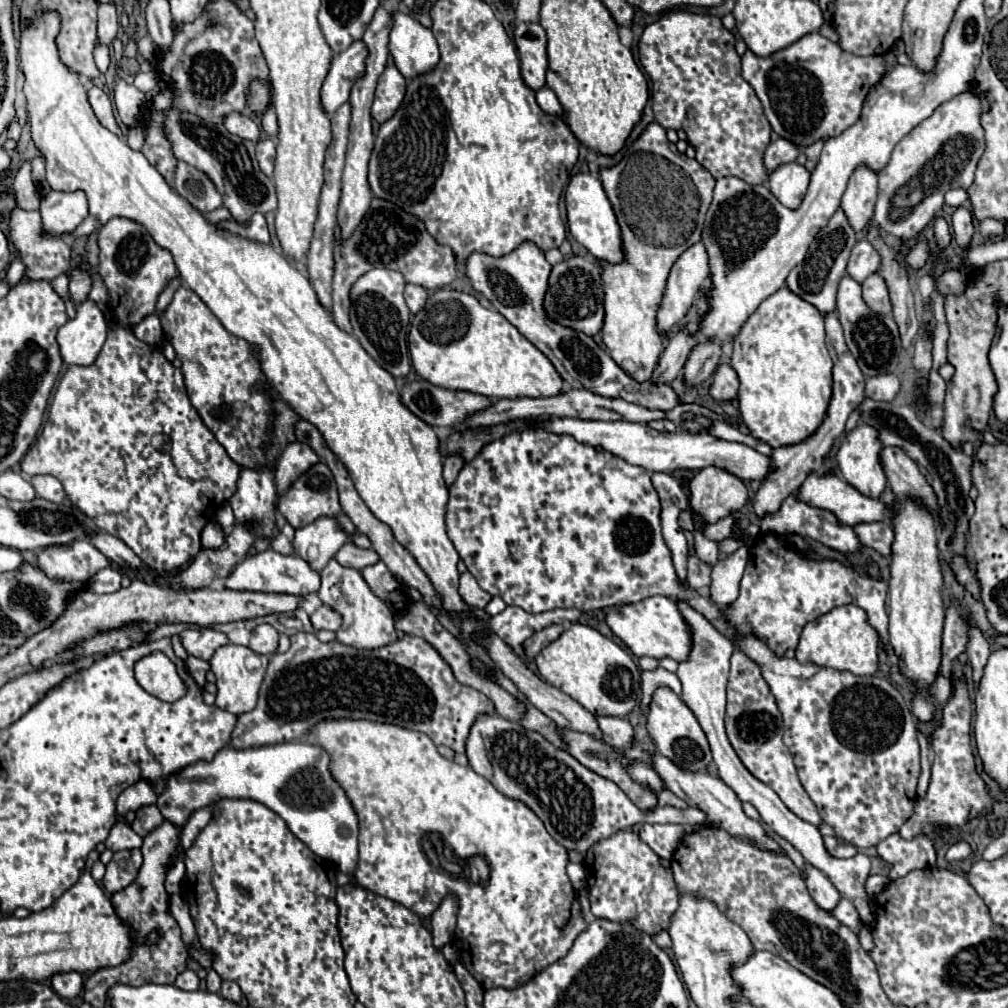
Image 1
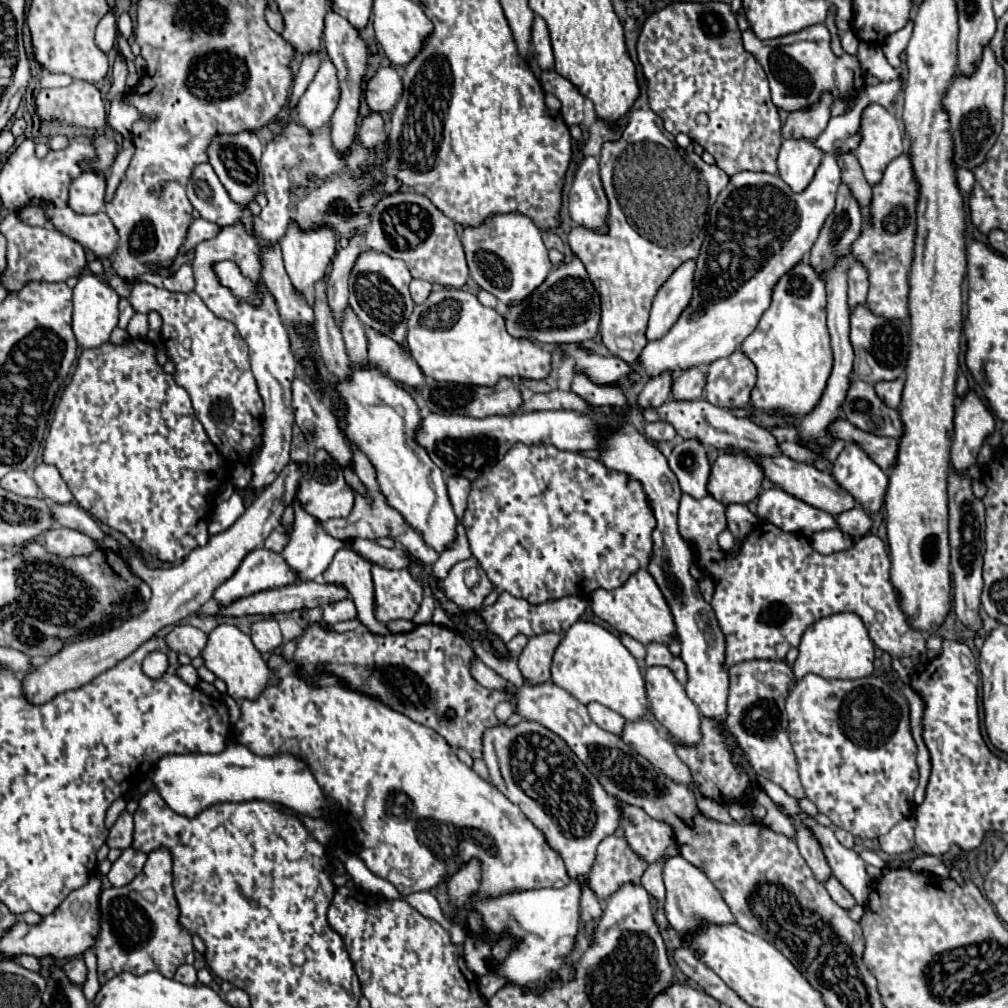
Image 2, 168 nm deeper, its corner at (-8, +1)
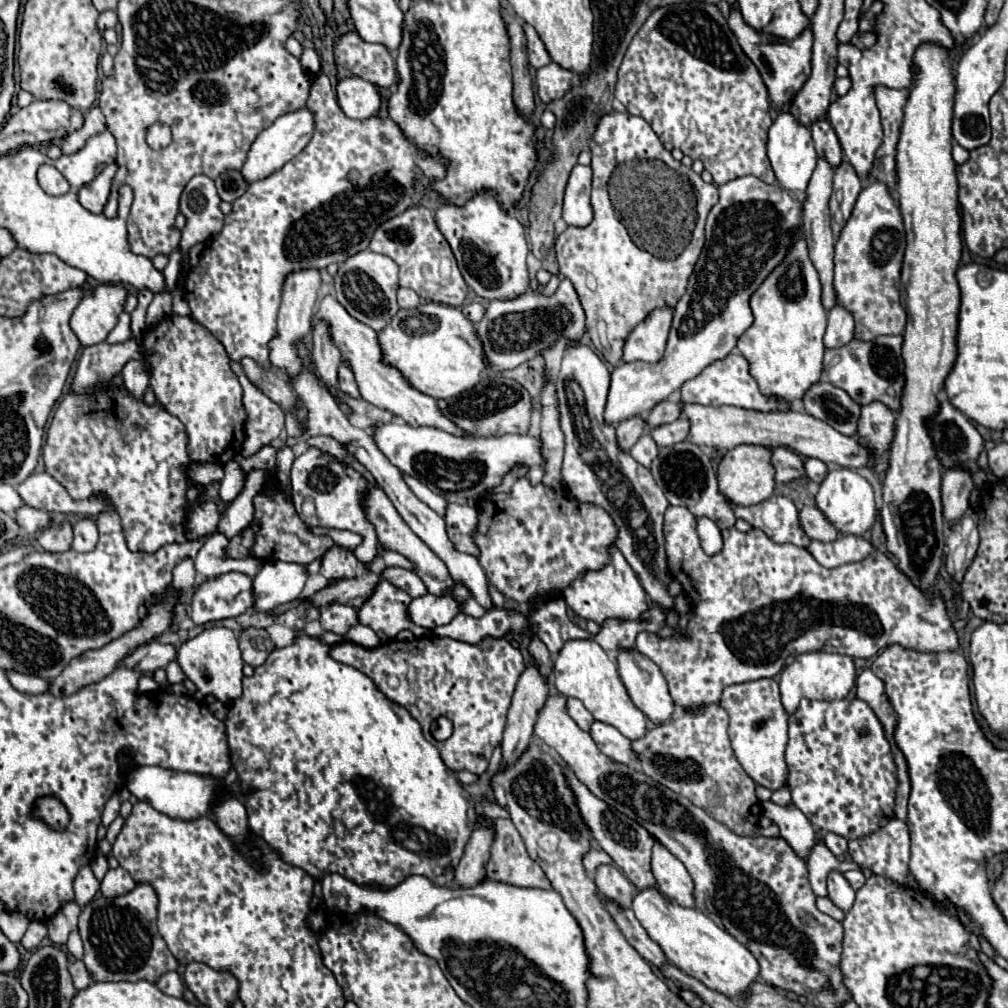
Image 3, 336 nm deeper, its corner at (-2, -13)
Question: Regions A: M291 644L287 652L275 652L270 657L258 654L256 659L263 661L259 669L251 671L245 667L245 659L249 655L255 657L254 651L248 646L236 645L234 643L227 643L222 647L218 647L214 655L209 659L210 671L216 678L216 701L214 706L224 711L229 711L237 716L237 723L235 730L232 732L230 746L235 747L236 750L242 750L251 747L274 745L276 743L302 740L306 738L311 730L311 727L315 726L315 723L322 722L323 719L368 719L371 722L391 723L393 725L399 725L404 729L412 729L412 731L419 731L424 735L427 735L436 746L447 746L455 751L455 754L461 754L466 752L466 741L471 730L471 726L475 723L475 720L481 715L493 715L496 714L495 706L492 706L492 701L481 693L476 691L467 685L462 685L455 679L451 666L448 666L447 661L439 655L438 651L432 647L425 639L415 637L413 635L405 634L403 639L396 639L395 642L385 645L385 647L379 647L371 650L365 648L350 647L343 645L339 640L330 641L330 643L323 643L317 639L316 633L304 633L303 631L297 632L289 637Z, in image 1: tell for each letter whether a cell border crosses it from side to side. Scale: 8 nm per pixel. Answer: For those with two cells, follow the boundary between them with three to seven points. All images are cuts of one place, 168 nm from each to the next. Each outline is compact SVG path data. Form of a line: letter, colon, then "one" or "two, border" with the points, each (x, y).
A: two, border (269, 657), (258, 689), (255, 706), (237, 716)

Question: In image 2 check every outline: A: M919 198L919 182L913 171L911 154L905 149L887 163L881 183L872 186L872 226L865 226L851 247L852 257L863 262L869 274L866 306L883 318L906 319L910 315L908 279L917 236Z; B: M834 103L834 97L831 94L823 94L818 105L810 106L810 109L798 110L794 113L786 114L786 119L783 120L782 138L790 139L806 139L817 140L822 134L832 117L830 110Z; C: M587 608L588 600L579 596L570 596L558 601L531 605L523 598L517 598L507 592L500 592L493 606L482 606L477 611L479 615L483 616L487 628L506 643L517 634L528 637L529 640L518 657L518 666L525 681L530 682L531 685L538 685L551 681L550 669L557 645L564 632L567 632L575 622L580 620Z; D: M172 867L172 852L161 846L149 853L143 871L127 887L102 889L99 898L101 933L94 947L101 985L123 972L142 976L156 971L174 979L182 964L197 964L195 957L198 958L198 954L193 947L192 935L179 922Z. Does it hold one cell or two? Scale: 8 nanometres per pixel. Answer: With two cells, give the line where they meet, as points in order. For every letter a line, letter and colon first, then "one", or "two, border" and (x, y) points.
A: one
B: one
C: two, border (561, 635), (557, 631), (545, 631), (528, 637)
D: one

